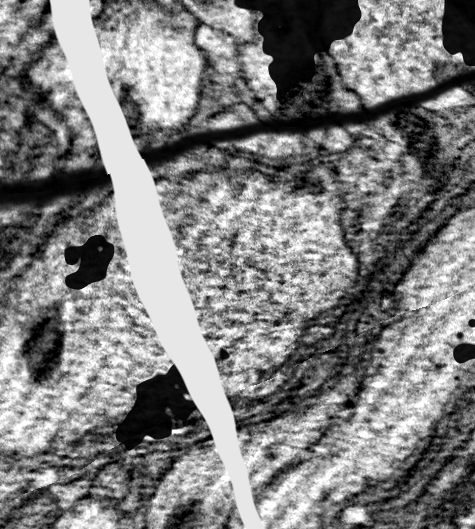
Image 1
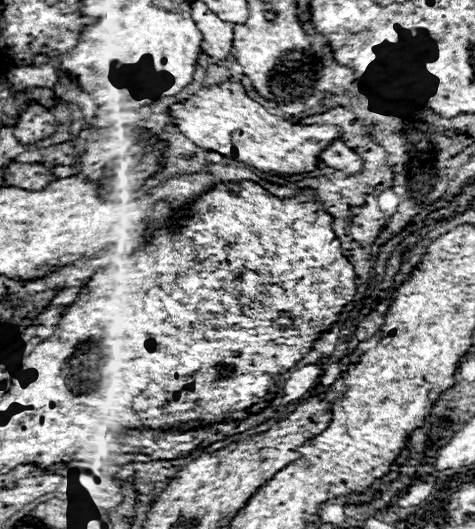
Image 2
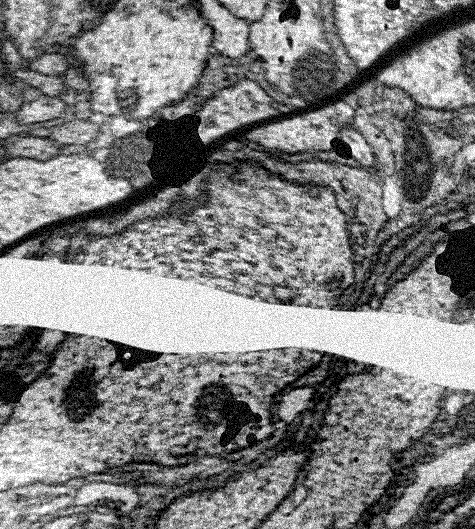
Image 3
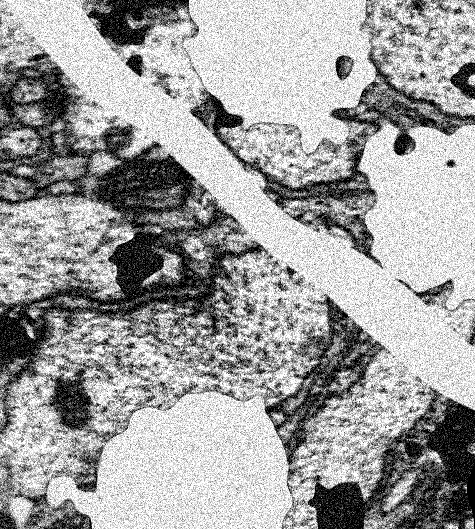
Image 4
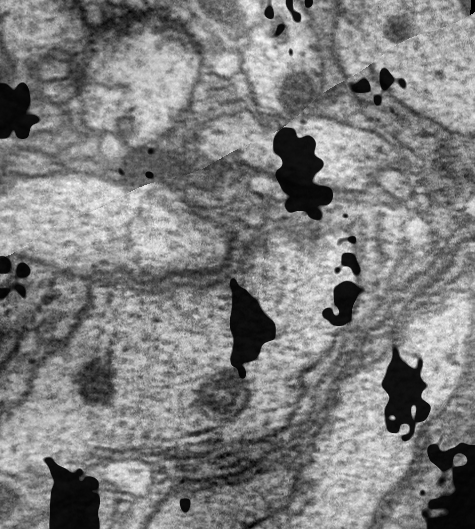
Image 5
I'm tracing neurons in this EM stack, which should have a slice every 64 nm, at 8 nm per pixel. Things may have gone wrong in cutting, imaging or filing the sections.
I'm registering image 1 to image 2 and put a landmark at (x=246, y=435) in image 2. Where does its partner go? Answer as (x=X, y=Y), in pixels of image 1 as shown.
(x=260, y=426)

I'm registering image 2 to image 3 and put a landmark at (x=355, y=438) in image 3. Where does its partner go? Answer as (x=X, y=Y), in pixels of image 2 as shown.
(x=368, y=411)

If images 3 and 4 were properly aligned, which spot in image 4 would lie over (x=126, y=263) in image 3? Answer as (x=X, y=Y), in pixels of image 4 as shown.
(x=131, y=332)

